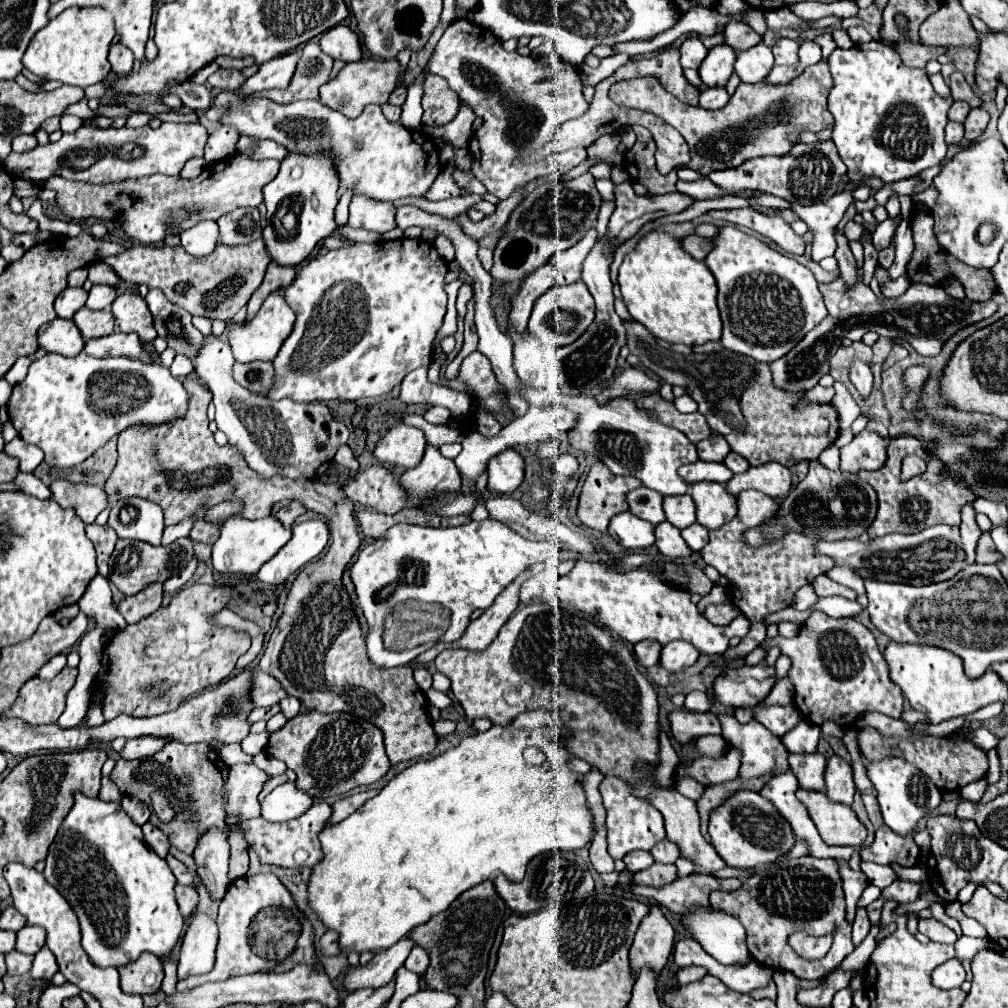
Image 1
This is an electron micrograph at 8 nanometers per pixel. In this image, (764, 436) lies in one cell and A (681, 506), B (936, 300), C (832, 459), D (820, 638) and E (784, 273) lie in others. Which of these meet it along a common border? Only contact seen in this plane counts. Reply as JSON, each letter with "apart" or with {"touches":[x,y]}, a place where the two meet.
{"A":"apart","B":{"touches":[777,385]},"C":{"touches":[824,450]},"D":"apart","E":{"touches":[745,355]}}

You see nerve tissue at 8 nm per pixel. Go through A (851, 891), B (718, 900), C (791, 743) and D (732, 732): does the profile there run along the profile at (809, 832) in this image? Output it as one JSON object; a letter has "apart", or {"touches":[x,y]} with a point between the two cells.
{"A":{"touches":[843,858]},"B":{"touches":[822,858]},"C":"apart","D":{"touches":[780,773]}}

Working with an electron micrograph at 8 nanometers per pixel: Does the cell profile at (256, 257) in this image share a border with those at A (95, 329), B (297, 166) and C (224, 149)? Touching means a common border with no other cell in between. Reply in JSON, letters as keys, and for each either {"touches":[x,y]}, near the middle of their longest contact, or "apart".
{"A":"apart","B":{"touches":[267,249]},"C":"apart"}

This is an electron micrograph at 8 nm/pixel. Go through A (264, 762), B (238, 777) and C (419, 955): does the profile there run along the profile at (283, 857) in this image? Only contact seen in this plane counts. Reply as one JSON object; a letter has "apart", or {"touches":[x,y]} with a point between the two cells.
{"A":"apart","B":{"touches":[250,818]},"C":"apart"}

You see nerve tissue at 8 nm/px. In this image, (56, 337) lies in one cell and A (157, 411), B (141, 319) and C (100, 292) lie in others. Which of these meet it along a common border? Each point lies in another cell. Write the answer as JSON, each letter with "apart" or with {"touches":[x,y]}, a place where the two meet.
{"A":{"touches":[64,355]},"B":"apart","C":"apart"}

